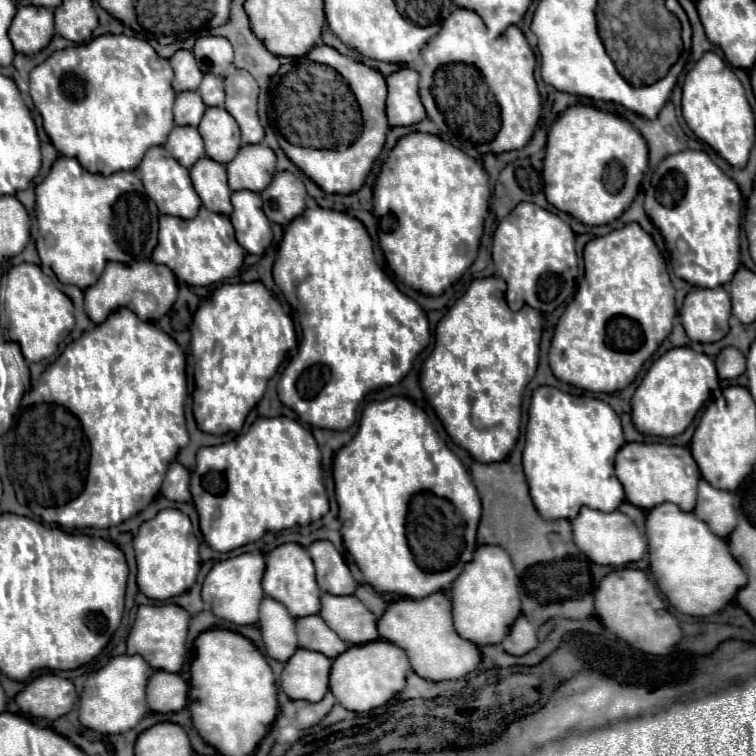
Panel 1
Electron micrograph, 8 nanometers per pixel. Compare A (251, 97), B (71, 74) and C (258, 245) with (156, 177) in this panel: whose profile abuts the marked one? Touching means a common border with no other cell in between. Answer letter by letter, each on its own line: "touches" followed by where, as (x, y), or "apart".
A: apart
B: touches (145, 153)
C: apart

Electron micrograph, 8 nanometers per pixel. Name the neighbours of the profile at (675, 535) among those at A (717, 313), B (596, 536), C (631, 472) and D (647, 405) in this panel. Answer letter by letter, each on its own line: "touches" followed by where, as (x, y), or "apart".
A: apart
B: touches (647, 541)
C: touches (673, 504)
D: apart

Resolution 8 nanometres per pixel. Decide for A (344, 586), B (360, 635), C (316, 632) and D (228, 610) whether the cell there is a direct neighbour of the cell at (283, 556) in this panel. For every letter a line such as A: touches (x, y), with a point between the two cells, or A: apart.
A: touches (315, 570)
B: touches (320, 603)
C: touches (306, 616)
D: touches (263, 575)

